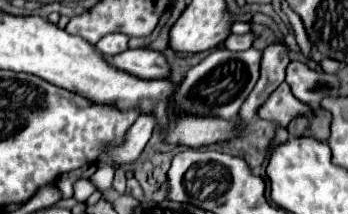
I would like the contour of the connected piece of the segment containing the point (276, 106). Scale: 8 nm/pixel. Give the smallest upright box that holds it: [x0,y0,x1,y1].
[258,83,312,127]

